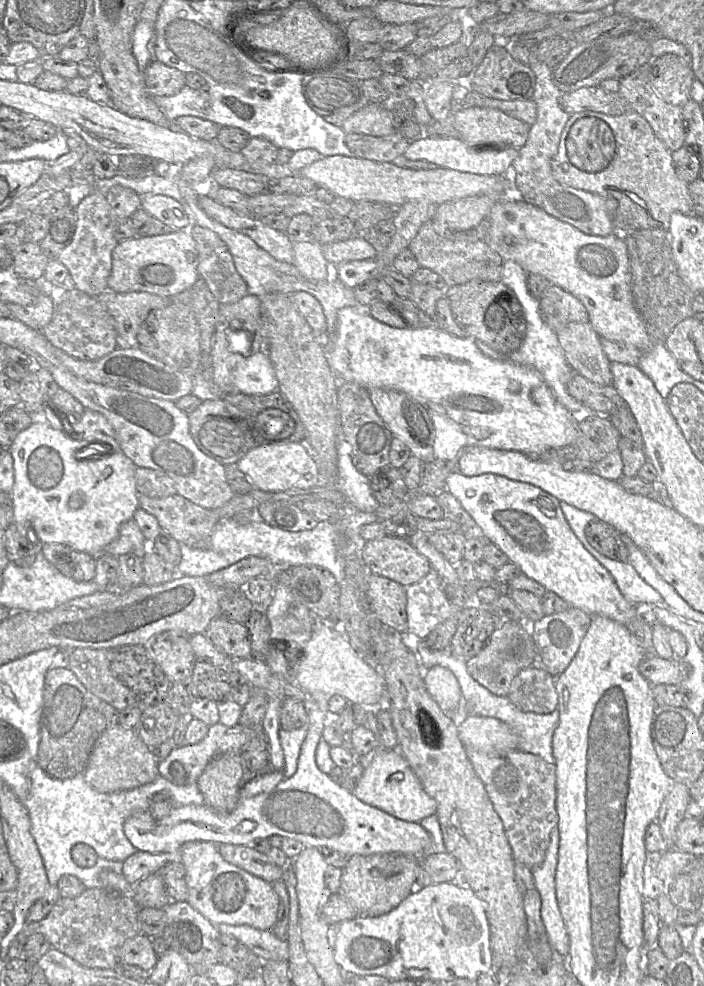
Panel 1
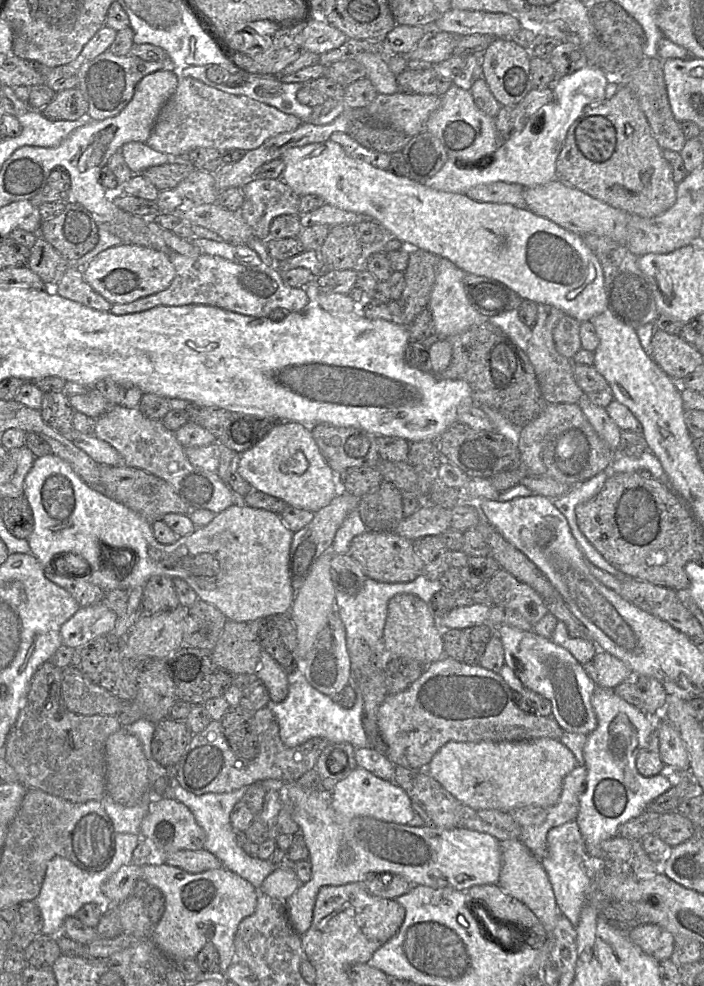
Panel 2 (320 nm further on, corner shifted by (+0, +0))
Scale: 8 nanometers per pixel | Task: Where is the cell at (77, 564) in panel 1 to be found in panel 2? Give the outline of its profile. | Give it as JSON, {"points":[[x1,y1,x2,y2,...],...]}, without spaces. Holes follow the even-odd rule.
{"points":[[53,560,52,567,43,567,45,576,48,580,58,585,59,587,65,589,69,592,75,600,78,602,80,607,85,607,89,605,93,605,95,603,103,601,103,598,106,594,106,591,92,583,89,579,87,579,87,572,85,575,72,573,71,571,65,571,65,574,58,575,55,573,55,569,53,569]]}

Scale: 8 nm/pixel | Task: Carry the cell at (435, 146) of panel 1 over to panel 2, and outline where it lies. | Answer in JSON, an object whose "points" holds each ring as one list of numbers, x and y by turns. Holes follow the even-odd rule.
{"points":[[588,65,567,76,558,77,552,85,554,99,528,119,524,129,502,142,480,167,462,165,460,159,448,159,440,171,425,181,435,190,465,194,469,189,492,182,519,184,524,188,547,184,555,179,556,160,567,132,583,110,605,100,605,89,611,77,602,70],[459,161,459,162,457,162]]}

